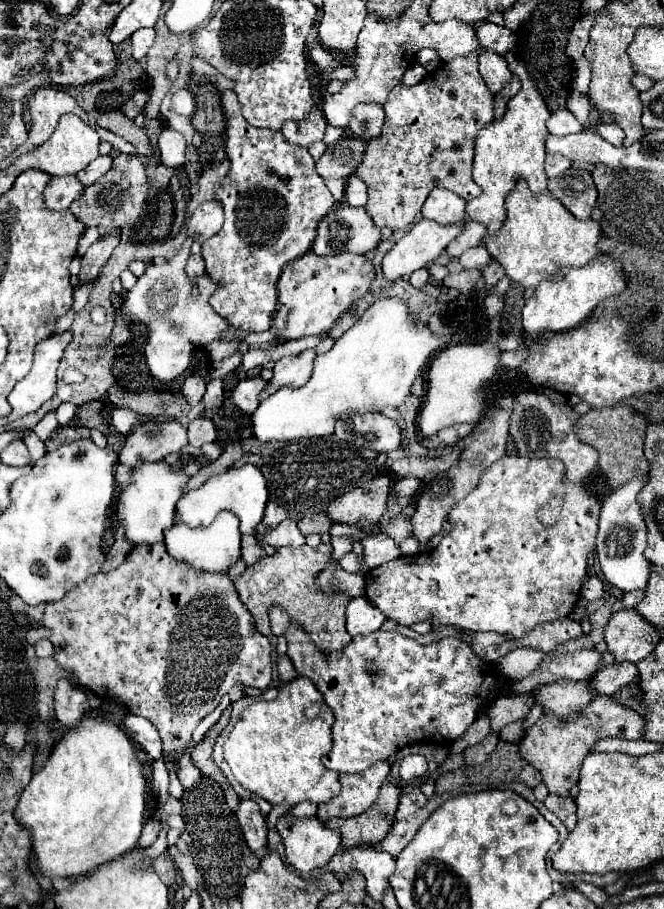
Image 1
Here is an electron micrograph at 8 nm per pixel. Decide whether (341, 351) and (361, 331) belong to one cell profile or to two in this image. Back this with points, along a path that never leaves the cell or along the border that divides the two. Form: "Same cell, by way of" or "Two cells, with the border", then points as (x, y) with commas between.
Same cell, by way of (351, 341)

